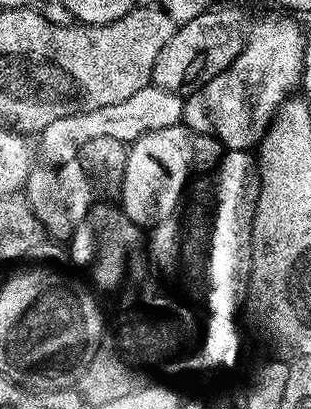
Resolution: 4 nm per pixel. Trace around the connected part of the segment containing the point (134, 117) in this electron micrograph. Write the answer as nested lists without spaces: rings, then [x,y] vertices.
[[[148,86],[137,90],[137,94],[131,95],[130,98],[125,98],[125,102],[117,102],[114,106],[101,106],[101,110],[89,110],[85,114],[69,114],[69,118],[57,118],[57,122],[49,122],[49,126],[45,126],[42,132],[38,133],[38,159],[40,156],[43,159],[40,161],[44,165],[58,166],[69,162],[69,158],[73,158],[77,154],[77,150],[81,146],[85,146],[85,142],[93,142],[93,138],[117,138],[130,142],[145,134],[153,134],[153,130],[165,130],[169,126],[183,124],[183,101],[184,97],[178,92]]]

